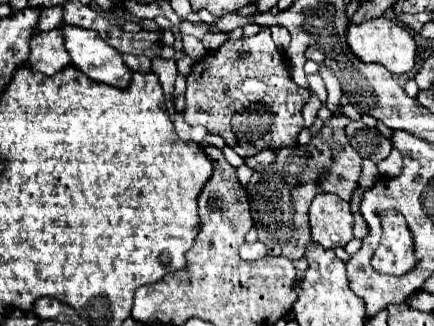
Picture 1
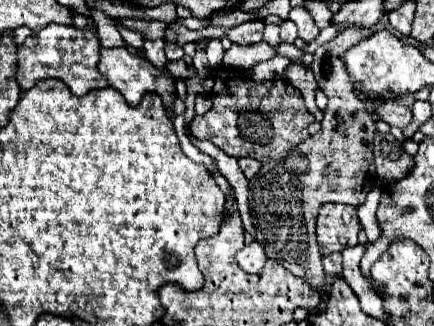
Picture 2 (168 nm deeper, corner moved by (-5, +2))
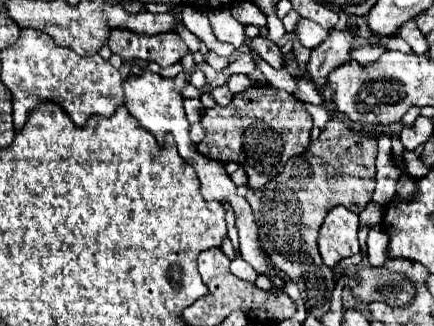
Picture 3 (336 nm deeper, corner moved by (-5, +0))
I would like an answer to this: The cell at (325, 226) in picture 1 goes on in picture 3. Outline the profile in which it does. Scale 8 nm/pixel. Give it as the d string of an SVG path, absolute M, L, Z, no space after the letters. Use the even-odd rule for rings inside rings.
M339 206L327 214L319 230L319 254L329 268L335 268L341 260L361 250L357 230L359 216L353 214L351 210Z

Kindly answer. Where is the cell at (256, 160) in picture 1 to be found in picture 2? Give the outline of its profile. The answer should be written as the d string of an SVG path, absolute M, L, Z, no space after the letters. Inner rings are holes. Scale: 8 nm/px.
M241 158L241 160L239 160L239 166L241 166L241 170L243 170L243 174L245 174L247 178L253 178L253 176L259 172L261 162L255 160L255 158Z

